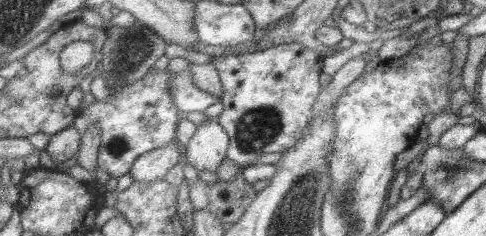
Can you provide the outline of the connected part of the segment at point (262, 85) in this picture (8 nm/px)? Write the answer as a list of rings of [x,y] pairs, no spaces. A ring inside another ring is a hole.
[[[290,42],[284,44],[280,43],[279,45],[274,45],[268,47],[268,49],[256,51],[254,53],[235,53],[234,55],[214,56],[214,59],[211,60],[211,64],[216,68],[223,91],[221,98],[219,99],[219,102],[223,105],[223,110],[215,119],[217,124],[222,126],[222,129],[229,137],[229,146],[227,147],[226,158],[236,163],[236,165],[241,166],[243,169],[248,165],[258,163],[258,158],[260,155],[264,155],[264,153],[276,153],[276,151],[278,151],[278,153],[283,153],[283,151],[290,149],[301,138],[303,130],[305,129],[308,121],[310,121],[313,103],[316,101],[317,95],[320,93],[322,88],[319,82],[320,75],[322,74],[320,70],[322,66],[321,60],[322,57],[314,53],[314,51],[304,49],[300,43]]]

